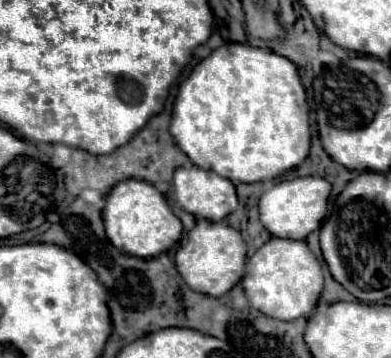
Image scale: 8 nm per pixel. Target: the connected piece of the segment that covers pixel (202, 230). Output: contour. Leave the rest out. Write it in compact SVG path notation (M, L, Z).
M198 220L196 226L188 232L186 242L176 252L176 268L184 282L194 290L208 296L222 296L234 288L244 276L246 262L246 244L238 230L230 228L224 222Z

